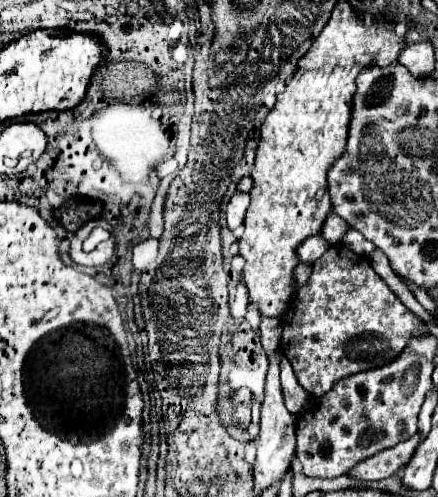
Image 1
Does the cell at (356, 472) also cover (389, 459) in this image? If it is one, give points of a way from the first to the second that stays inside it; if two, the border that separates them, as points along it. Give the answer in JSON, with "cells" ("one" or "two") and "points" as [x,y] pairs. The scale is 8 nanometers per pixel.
{"cells":"one","points":[[383,457]]}

